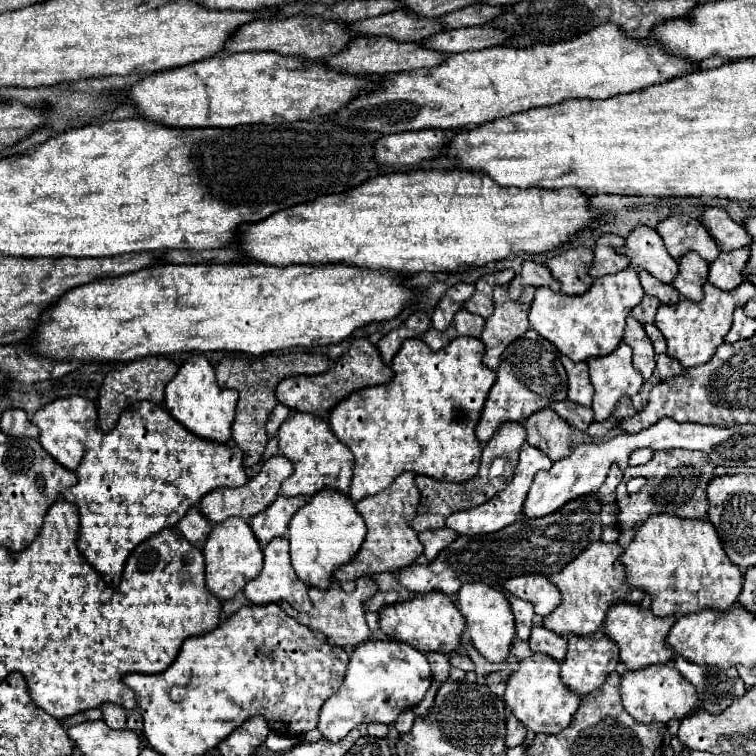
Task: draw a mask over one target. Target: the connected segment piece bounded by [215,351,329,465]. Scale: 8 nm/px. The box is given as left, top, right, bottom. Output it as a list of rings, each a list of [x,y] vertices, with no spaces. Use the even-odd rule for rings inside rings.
[[[279,351],[279,353],[267,353],[259,357],[237,355],[237,357],[227,357],[221,361],[221,365],[215,369],[219,387],[235,387],[239,393],[235,421],[231,429],[233,429],[233,441],[247,455],[245,465],[257,463],[265,451],[265,445],[267,445],[265,423],[273,407],[277,405],[277,397],[275,397],[277,383],[291,375],[299,375],[299,373],[317,375],[327,369],[329,369],[329,357],[321,353],[311,353],[311,351]]]

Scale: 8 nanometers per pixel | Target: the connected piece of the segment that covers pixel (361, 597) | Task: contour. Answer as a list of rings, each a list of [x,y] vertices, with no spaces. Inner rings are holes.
[[[361,577],[357,579],[357,589],[347,593],[341,589],[341,585],[331,579],[331,585],[327,589],[319,589],[319,587],[311,587],[309,589],[309,597],[313,601],[313,609],[309,613],[299,613],[295,611],[287,601],[281,601],[279,607],[287,613],[293,615],[299,623],[311,627],[313,631],[321,631],[327,637],[327,643],[337,645],[337,647],[355,647],[363,641],[367,641],[371,637],[371,631],[365,623],[365,611],[363,611],[363,601],[371,599],[377,591],[377,585],[373,583],[371,577]]]

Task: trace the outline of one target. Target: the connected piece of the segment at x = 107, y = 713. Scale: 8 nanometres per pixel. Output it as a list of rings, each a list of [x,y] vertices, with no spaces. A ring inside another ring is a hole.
[[[103,703],[99,709],[103,713],[103,721],[107,721],[109,727],[135,729],[137,733],[141,733],[143,719],[139,715],[139,709],[125,709],[125,707],[119,707],[115,703]]]

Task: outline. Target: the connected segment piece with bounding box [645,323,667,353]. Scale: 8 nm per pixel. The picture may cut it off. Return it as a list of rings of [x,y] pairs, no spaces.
[[[647,323],[645,325],[645,331],[647,331],[647,335],[649,335],[649,339],[651,339],[653,347],[655,347],[655,351],[657,353],[665,353],[667,351],[667,343],[665,343],[661,331],[655,327],[655,323]]]

